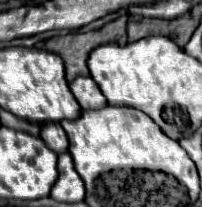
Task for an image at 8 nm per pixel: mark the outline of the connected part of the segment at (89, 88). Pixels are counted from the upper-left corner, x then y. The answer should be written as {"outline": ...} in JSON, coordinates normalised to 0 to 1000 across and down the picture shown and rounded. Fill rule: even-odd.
{"outline":[[[376,372],[347,401],[347,440],[406,527],[495,527],[535,498],[485,411],[446,372]]]}

